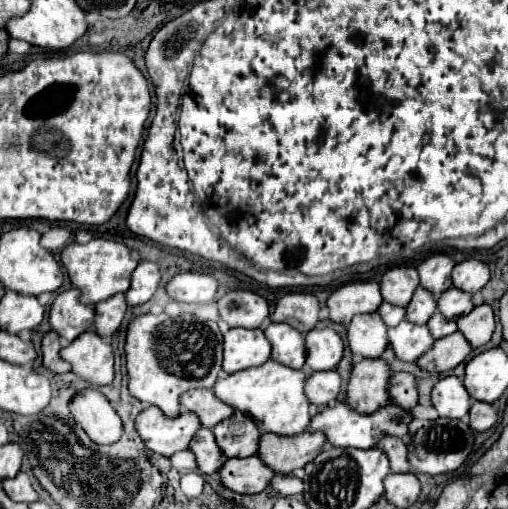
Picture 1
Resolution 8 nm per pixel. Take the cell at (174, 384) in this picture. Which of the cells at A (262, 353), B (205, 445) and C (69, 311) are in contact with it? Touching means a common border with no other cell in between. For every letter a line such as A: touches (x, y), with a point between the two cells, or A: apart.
A: touches (222, 349)
B: apart
C: apart

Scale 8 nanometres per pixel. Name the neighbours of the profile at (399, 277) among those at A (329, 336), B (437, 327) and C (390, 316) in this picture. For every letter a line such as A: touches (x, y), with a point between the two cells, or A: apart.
A: apart
B: apart
C: touches (394, 303)

